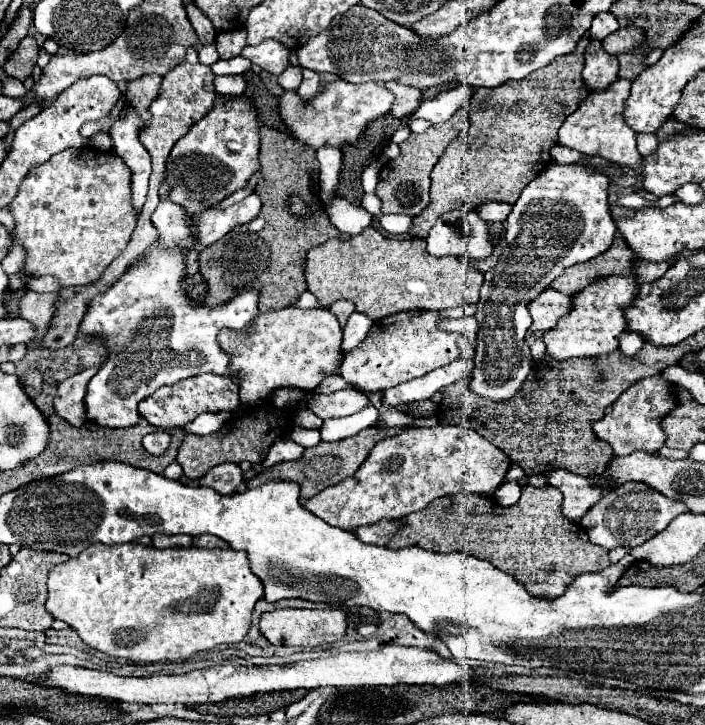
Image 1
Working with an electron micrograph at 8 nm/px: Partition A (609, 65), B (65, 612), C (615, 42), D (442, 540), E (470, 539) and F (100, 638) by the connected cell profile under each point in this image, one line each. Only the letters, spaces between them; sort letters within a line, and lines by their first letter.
A
B F
C
D E

